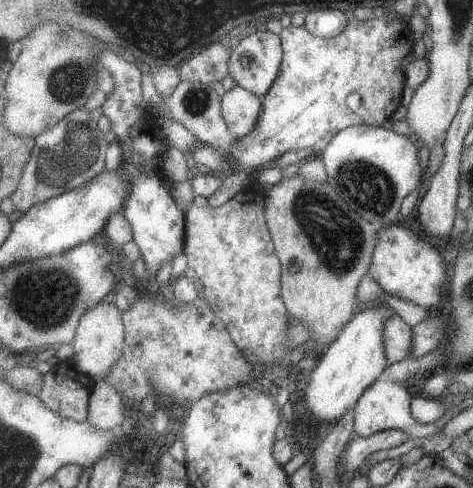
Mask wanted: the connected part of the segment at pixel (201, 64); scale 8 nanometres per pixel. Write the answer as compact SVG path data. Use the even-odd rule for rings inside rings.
M220 40L206 48L192 60L183 63L180 68L185 80L214 85L231 76L231 57L234 47L226 48Z

